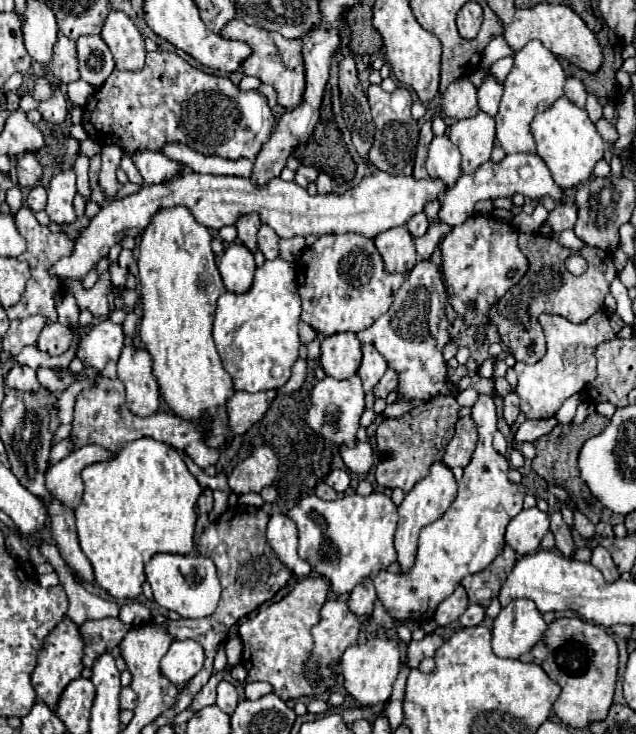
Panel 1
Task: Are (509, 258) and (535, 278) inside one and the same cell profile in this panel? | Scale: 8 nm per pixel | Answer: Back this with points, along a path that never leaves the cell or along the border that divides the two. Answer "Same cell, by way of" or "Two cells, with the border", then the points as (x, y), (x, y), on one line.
Two cells, with the border (487, 310), (513, 286), (516, 286), (523, 279), (527, 270), (529, 270), (529, 260), (521, 252), (518, 245), (518, 233)

